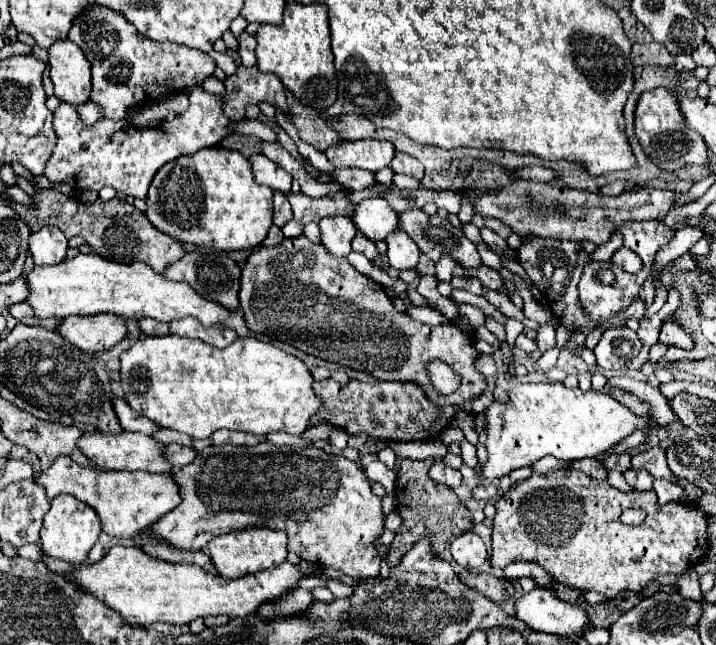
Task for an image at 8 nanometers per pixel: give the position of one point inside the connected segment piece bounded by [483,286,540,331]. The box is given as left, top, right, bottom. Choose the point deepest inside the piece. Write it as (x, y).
(501, 301)

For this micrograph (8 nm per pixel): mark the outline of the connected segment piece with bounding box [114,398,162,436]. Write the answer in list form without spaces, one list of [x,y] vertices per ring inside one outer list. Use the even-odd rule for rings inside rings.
[[[114,398],[114,410],[118,414],[118,420],[122,424],[122,428],[126,432],[140,432],[140,434],[148,434],[154,436],[158,430],[162,430],[162,426],[156,426],[156,422],[150,422],[148,418],[144,418],[142,414],[136,414],[136,410],[132,410],[124,400]]]

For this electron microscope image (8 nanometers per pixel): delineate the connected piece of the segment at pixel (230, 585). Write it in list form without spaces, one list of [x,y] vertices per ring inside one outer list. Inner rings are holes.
[[[114,546],[104,556],[104,562],[74,568],[74,582],[116,610],[132,626],[150,626],[154,622],[190,624],[196,618],[220,614],[228,618],[246,618],[256,614],[264,602],[278,600],[280,596],[292,592],[304,576],[306,572],[286,560],[276,568],[226,580],[202,570],[200,566],[170,564],[148,556],[140,546]]]

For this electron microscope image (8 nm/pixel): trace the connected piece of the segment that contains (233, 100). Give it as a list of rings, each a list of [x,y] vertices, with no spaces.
[[[240,66],[234,76],[226,78],[224,86],[226,86],[224,114],[230,120],[246,118],[246,106],[258,102],[268,102],[288,116],[286,90],[282,82],[274,74],[260,72],[258,66],[252,68]]]

